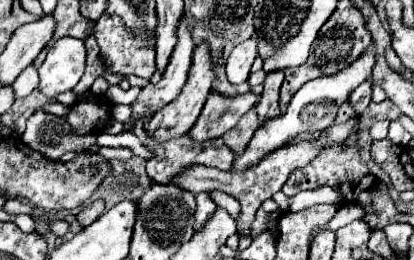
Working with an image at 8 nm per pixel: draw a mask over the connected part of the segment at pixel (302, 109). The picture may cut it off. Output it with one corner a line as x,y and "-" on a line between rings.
370,46
366,54
362,54
362,58
358,58
354,64
350,64
348,68
340,70
338,74
330,76
330,78
318,78
318,80
312,80
312,82
306,82
292,98
292,102
288,104
288,110
286,114
278,116
278,118
272,118
268,120
264,126
260,126
256,130
256,134
252,136
246,152
234,160
232,164
232,170
244,170
244,168
250,168
254,164
258,164
266,154
282,148
288,140
292,140
294,136
302,134
302,132
314,132
314,130
322,130
326,126
330,126
336,118
336,112
340,108
340,104
352,94
352,90
356,86
360,86
364,80
370,78
370,72
372,72
372,66
374,66
374,48

